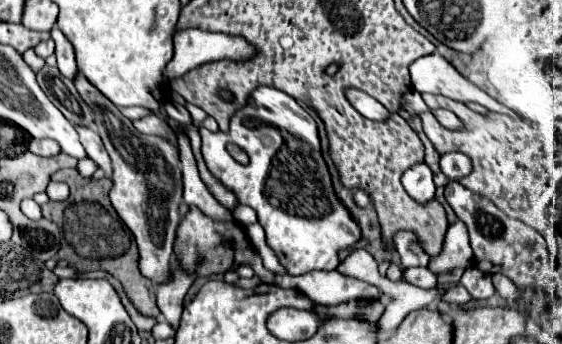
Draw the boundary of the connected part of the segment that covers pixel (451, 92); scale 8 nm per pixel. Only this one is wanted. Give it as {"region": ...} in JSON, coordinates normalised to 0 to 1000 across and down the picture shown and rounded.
{"region":[[[767,157],[738,174],[728,209],[731,209],[735,256],[742,267],[785,273],[813,297],[849,297],[867,308],[870,320],[891,331],[913,331],[906,314],[899,314],[881,285],[874,285],[856,256],[849,256],[842,238],[835,238],[827,221],[820,221],[810,203],[810,192],[802,192],[785,157]]]}

